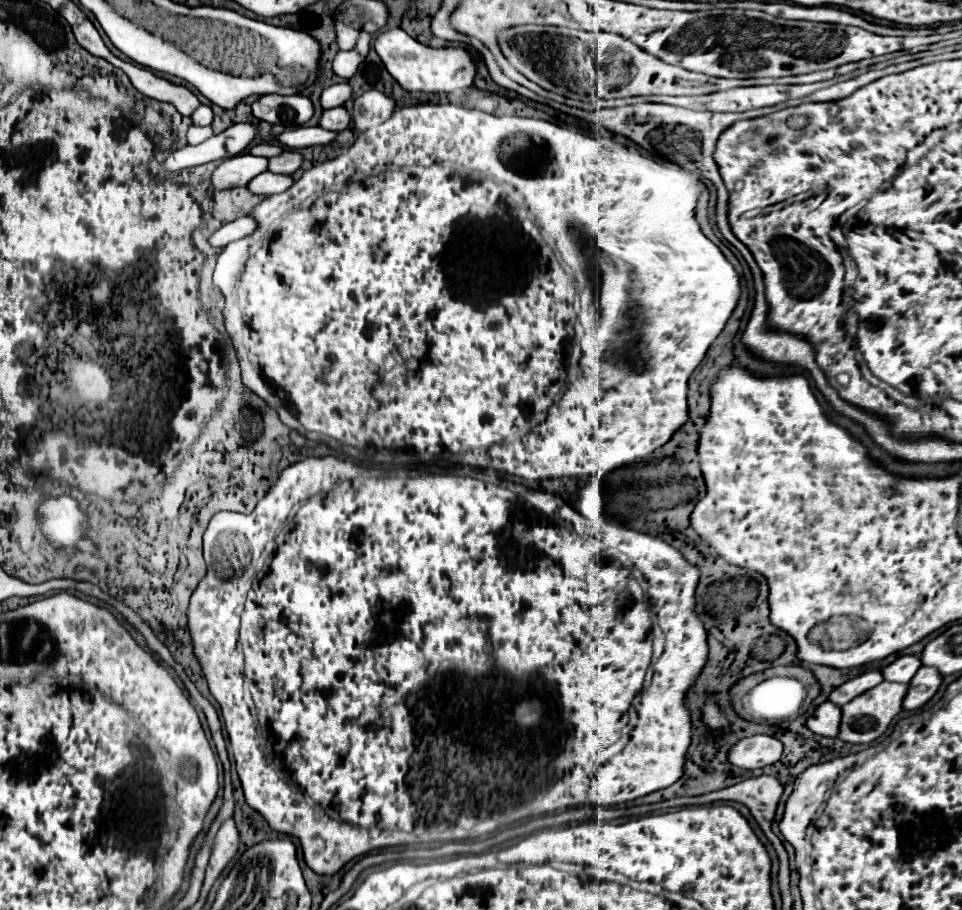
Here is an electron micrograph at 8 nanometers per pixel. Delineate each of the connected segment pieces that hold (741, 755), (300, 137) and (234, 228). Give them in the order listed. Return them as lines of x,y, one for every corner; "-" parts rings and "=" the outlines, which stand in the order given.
750,736
740,740
728,754
728,760
744,770
772,766
782,756
782,742
772,736
=
296,126
292,130
286,130
278,136
278,140
286,146
286,148
306,148
306,146
326,146
330,144
338,134
330,132
330,130
324,130
320,126
=
244,216
244,218
238,218
226,226
222,226
212,238
210,238
210,244
212,246
226,246
234,240
240,240
244,236
250,236
250,232
254,232
258,226
256,226
256,220
252,220
250,216

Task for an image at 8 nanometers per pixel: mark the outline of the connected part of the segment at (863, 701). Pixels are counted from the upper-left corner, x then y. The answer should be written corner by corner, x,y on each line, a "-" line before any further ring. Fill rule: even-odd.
884,680
882,684
860,694
852,702
844,704
842,706
842,726
840,726
838,738
850,744
870,744
876,738
880,738
888,730
892,718
902,710
902,700
906,696
906,690
908,690
908,684
896,684
896,682

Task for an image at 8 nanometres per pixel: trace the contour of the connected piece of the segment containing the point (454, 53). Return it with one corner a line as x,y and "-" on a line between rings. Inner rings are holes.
392,28
374,40
374,48
392,78
408,92
452,92
468,88
476,76
476,56
464,46
430,48
408,36
402,28

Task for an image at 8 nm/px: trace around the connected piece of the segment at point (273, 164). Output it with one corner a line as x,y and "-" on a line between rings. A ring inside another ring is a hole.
284,150
280,156
274,156
268,160
270,162
268,168
270,172
276,172
276,174
294,174
302,166
302,160
304,156
300,152

